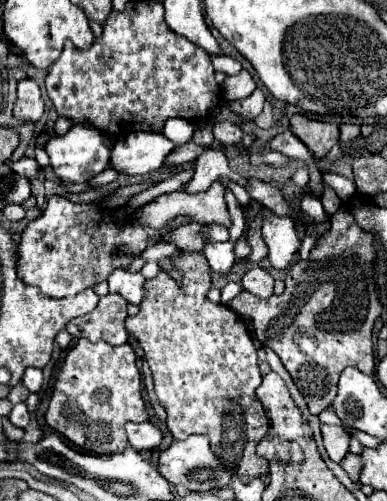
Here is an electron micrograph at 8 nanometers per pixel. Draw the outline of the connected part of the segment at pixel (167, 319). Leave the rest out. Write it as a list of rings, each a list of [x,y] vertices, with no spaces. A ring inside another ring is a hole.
[[[176,250],[176,252],[170,256],[170,260],[172,260],[174,268],[182,274],[182,284],[178,284],[178,282],[176,282],[168,272],[164,272],[164,270],[160,270],[158,276],[146,280],[146,284],[144,284],[144,300],[140,302],[140,312],[138,312],[136,316],[128,316],[128,318],[126,318],[126,330],[128,330],[130,336],[134,336],[134,338],[138,340],[138,344],[142,346],[142,350],[144,350],[144,354],[146,354],[146,362],[150,364],[152,378],[154,378],[154,392],[156,392],[156,396],[158,396],[158,402],[164,406],[164,410],[166,410],[166,414],[168,414],[166,426],[168,426],[170,434],[174,436],[174,440],[184,440],[184,438],[190,436],[190,434],[204,434],[204,436],[208,436],[208,438],[210,438],[210,448],[212,448],[212,452],[216,454],[216,458],[220,460],[220,464],[222,464],[228,472],[236,474],[244,484],[248,484],[248,482],[254,480],[254,478],[268,476],[268,462],[266,462],[264,458],[258,458],[258,454],[256,454],[258,442],[260,442],[260,440],[266,436],[266,432],[268,432],[268,418],[264,416],[264,408],[262,408],[260,400],[258,400],[256,394],[254,394],[254,390],[258,388],[258,384],[260,384],[260,380],[262,380],[262,374],[260,374],[260,368],[258,368],[258,362],[256,362],[256,346],[254,346],[247,326],[244,326],[242,318],[240,318],[236,312],[232,312],[232,310],[230,310],[228,306],[224,306],[224,304],[214,304],[214,302],[210,302],[210,300],[202,294],[202,284],[212,284],[210,266],[208,266],[208,260],[206,260],[204,252],[200,252],[200,250],[198,250],[198,252]]]

